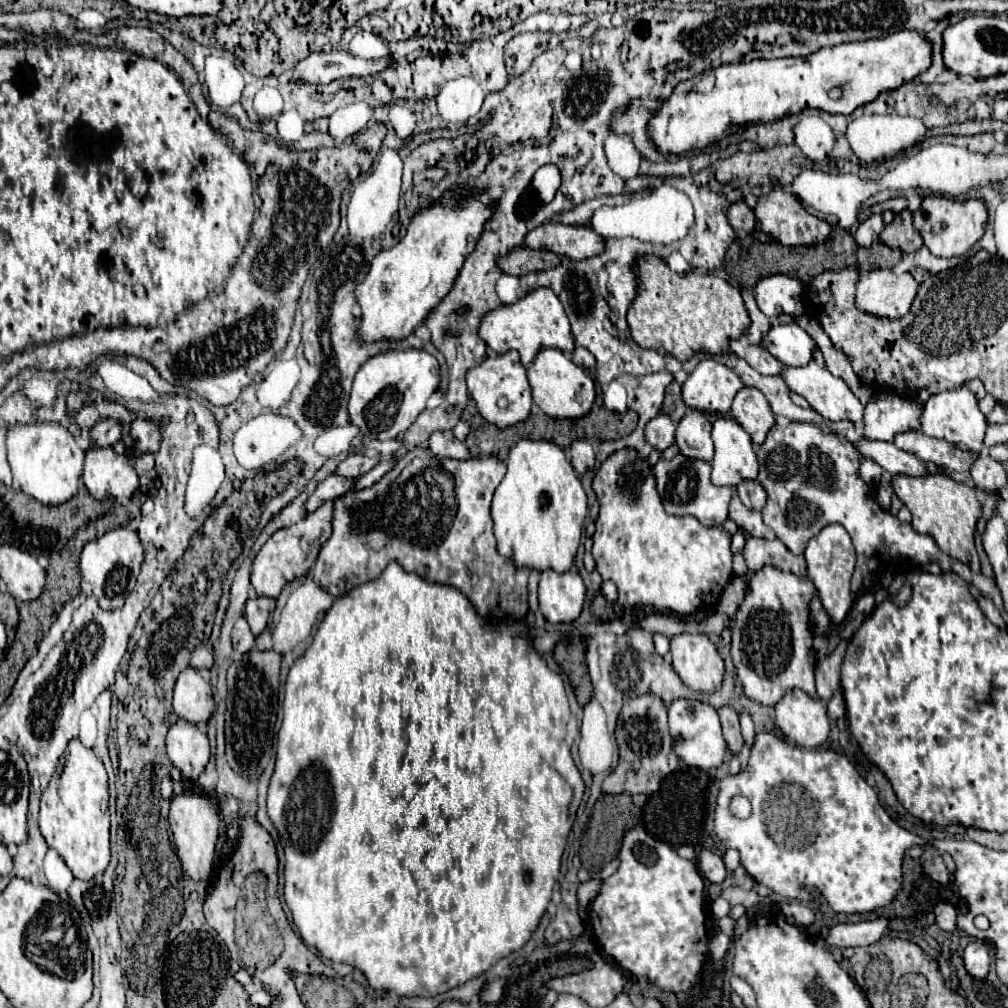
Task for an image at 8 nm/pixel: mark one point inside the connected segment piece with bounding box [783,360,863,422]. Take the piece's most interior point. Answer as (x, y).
(830, 396)

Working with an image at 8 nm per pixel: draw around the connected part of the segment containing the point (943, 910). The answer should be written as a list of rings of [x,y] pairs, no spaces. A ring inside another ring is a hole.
[[[937,904],[935,906],[935,916],[937,916],[937,926],[945,932],[953,932],[957,928],[955,920],[957,920],[957,914],[955,914],[955,908],[951,904]]]

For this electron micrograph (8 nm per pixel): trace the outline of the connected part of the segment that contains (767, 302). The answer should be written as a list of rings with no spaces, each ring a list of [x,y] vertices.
[[[783,274],[759,280],[755,298],[761,312],[769,318],[777,318],[779,314],[801,316],[805,312],[805,286]]]

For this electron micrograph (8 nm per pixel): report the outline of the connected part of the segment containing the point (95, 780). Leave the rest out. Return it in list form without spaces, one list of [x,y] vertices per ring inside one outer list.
[[[77,738],[67,744],[59,772],[55,772],[47,790],[43,790],[39,828],[45,842],[59,852],[75,878],[91,880],[107,868],[111,859],[107,772],[95,752],[85,748]]]

